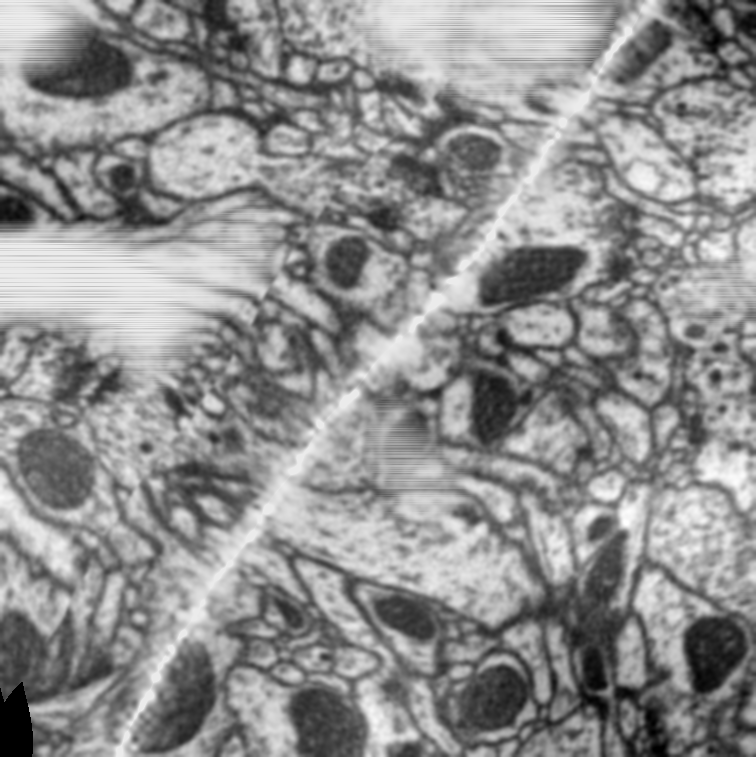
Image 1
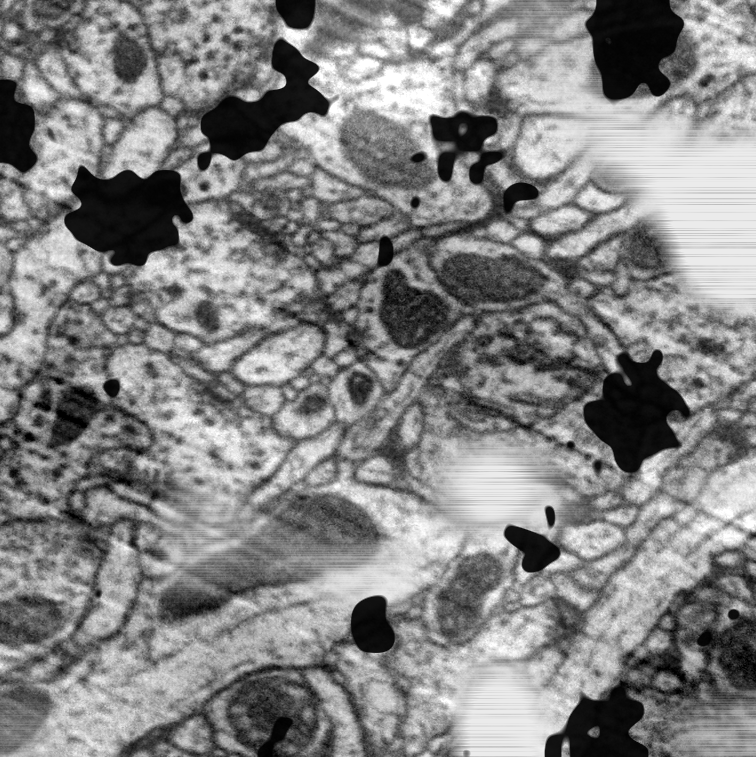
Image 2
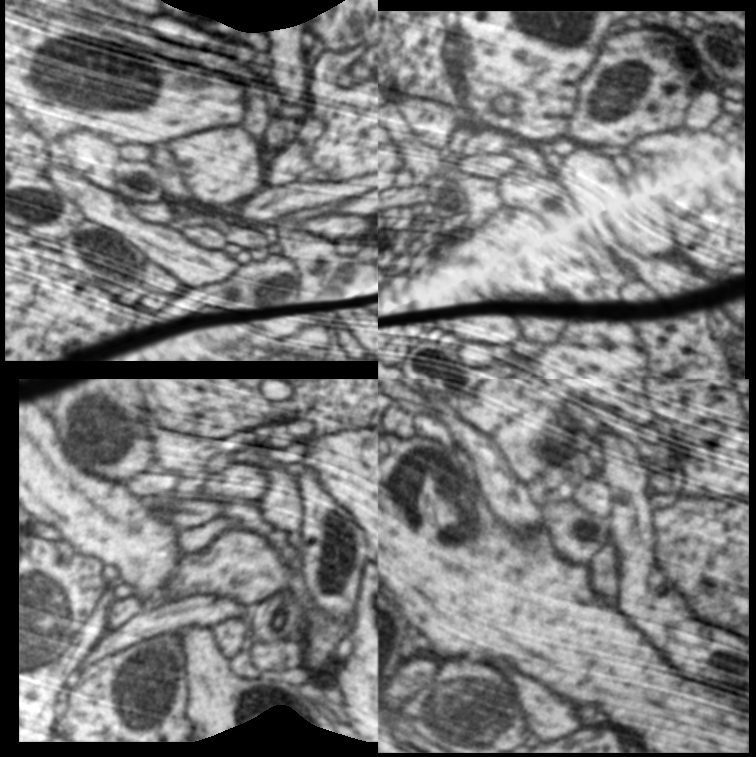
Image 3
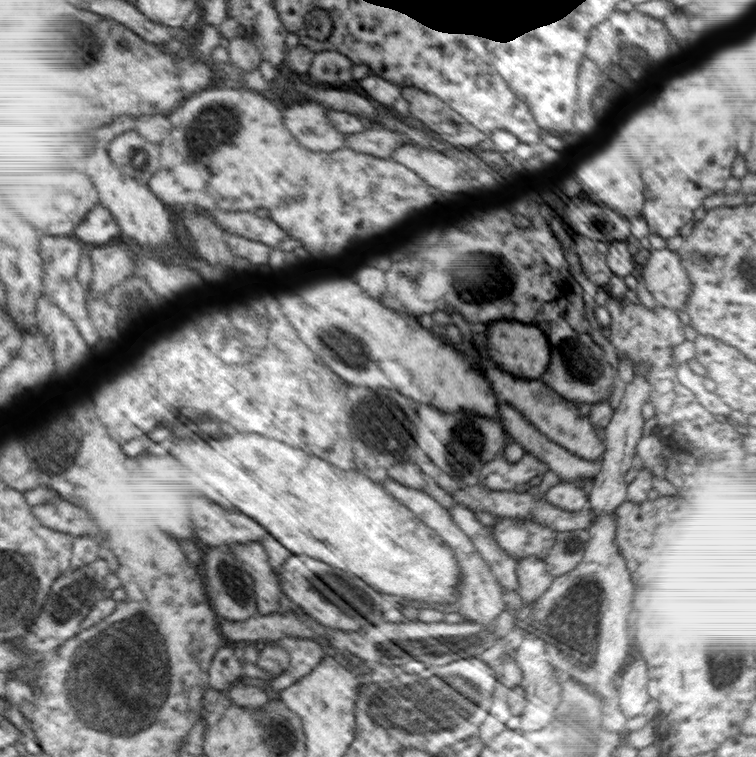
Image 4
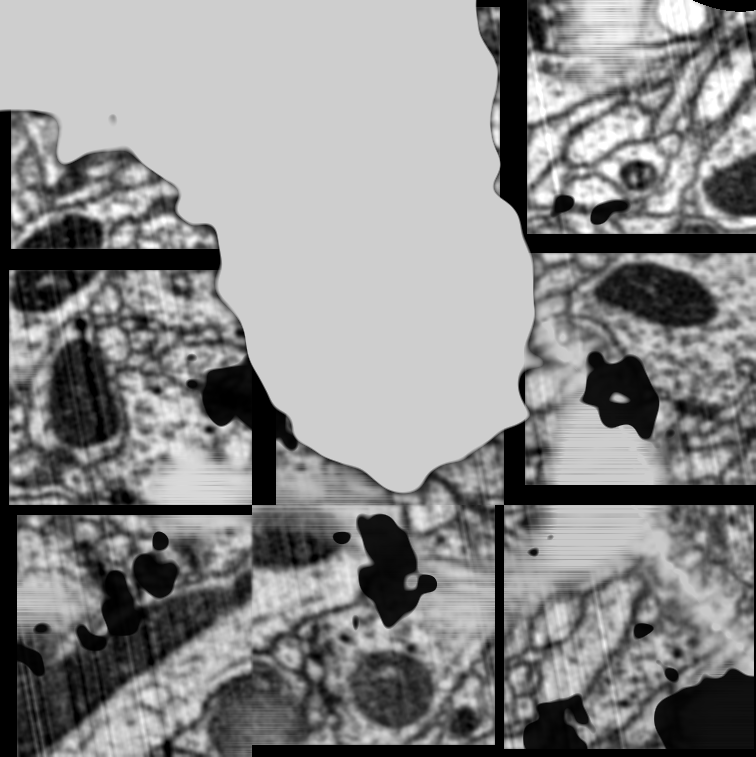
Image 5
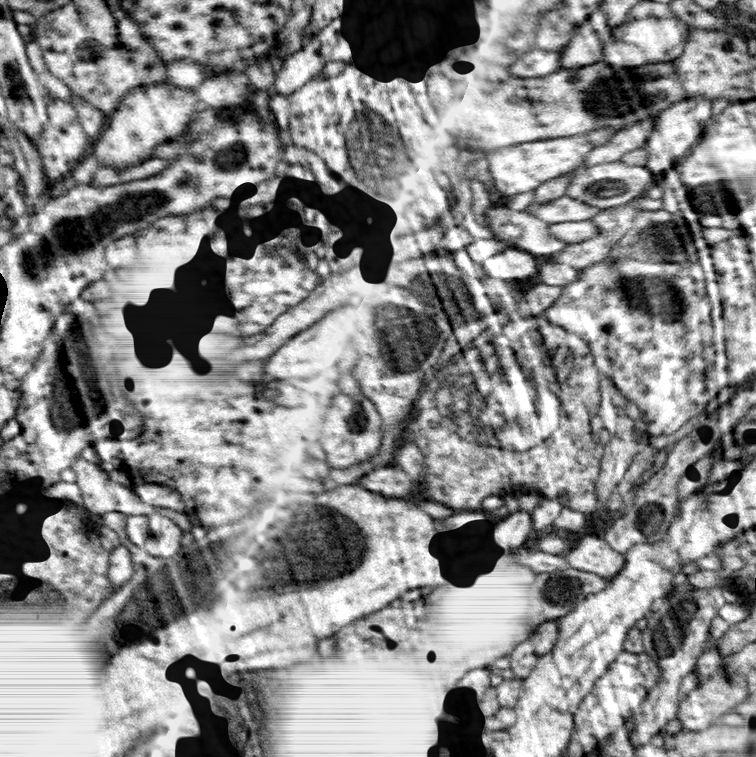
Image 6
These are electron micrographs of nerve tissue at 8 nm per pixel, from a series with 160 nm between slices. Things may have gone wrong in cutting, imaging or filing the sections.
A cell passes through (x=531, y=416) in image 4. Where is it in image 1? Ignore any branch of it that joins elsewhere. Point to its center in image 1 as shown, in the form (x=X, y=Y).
(x=632, y=427)

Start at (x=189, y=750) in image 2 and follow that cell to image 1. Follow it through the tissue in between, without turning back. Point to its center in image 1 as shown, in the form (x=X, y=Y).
(x=527, y=639)

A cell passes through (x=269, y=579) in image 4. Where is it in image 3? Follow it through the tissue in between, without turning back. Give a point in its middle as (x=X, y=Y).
(x=282, y=499)

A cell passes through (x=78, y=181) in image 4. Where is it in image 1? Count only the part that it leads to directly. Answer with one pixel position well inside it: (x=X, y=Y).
(x=0, y=216)

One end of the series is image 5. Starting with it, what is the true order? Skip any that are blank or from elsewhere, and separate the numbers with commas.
5, 6, 2, 3, 1, 4

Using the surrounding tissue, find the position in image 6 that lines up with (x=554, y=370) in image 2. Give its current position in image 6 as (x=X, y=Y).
(x=544, y=380)

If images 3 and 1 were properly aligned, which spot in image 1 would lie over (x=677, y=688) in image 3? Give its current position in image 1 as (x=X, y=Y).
(x=663, y=667)

